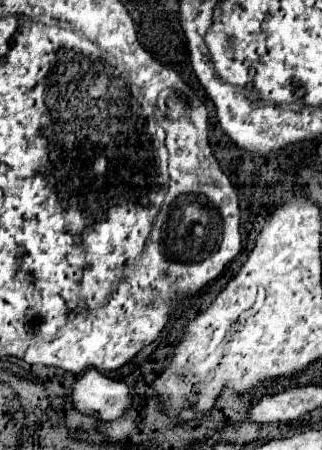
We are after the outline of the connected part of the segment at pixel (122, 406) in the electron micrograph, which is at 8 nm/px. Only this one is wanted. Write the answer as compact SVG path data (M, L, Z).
M89 367L75 383L71 393L73 407L95 419L113 421L121 417L131 403L129 387L121 381L113 381L95 367Z

